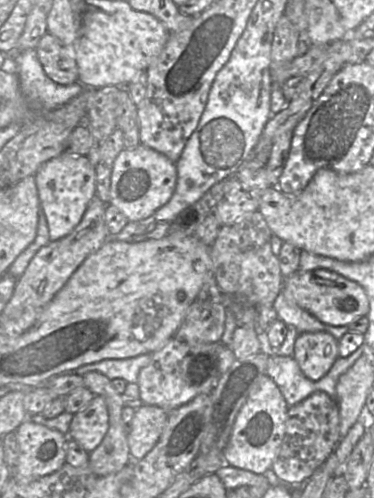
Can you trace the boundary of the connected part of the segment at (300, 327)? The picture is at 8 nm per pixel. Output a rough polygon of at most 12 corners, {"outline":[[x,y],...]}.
{"outline":[[282,291],[277,316],[298,333],[326,331],[339,340],[347,327],[330,326],[301,308]]}

